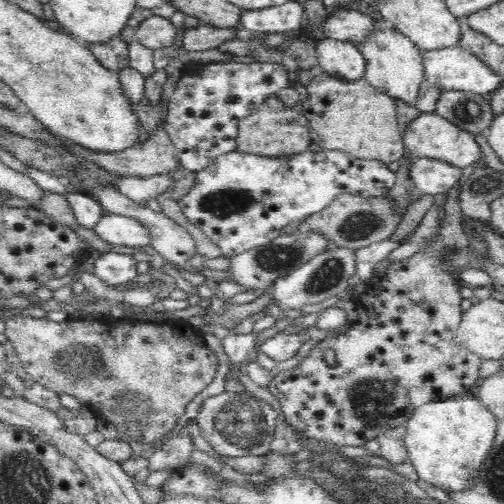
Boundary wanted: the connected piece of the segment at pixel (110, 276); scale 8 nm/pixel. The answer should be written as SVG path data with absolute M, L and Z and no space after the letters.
M118 252L103 253L93 264L93 273L105 284L116 288L130 284L138 276L134 256Z

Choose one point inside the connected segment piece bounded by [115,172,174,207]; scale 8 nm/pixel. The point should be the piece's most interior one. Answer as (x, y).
(139, 189)

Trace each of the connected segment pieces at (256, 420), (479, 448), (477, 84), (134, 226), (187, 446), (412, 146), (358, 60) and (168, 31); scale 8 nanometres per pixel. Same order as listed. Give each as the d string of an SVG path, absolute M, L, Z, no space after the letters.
M246 391L238 392L222 392L218 396L210 396L204 400L200 412L198 412L194 421L197 422L202 437L204 437L219 455L232 456L254 456L266 455L270 452L272 440L274 440L275 428L277 427L277 412L273 410L266 400L261 400L258 396L249 394Z
M470 395L456 396L442 401L431 401L419 407L405 424L403 439L409 462L420 480L449 492L474 488L474 480L490 454L496 436L494 413Z
M459 44L450 48L421 51L421 54L423 56L424 78L442 91L464 91L488 97L494 90L498 90L503 82L473 52L462 48Z
M111 213L103 214L93 229L108 244L137 249L150 246L151 240L154 238L148 227L144 227L142 222L128 216Z
M182 430L177 436L174 435L156 449L152 456L148 458L148 467L151 472L175 468L191 460L194 444L192 437L188 434L190 434L188 431Z
M436 112L421 113L414 122L403 126L402 140L405 150L413 156L446 161L448 164L465 171L472 169L474 162L482 158L482 148L476 141L476 135L467 130L462 130L452 121Z
M317 38L317 60L325 74L353 81L364 78L366 58L358 45L333 38Z
M153 14L135 24L134 38L154 51L171 45L175 40L176 30L171 19Z

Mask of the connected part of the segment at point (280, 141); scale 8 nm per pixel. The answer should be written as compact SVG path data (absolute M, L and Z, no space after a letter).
M270 96L239 124L237 150L253 155L284 157L297 155L312 147L310 125L298 107L287 107L277 96Z

